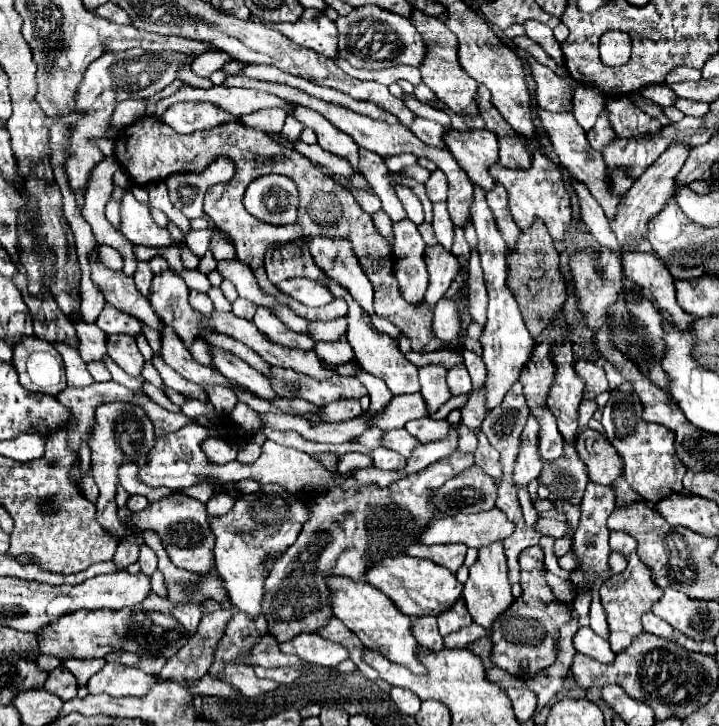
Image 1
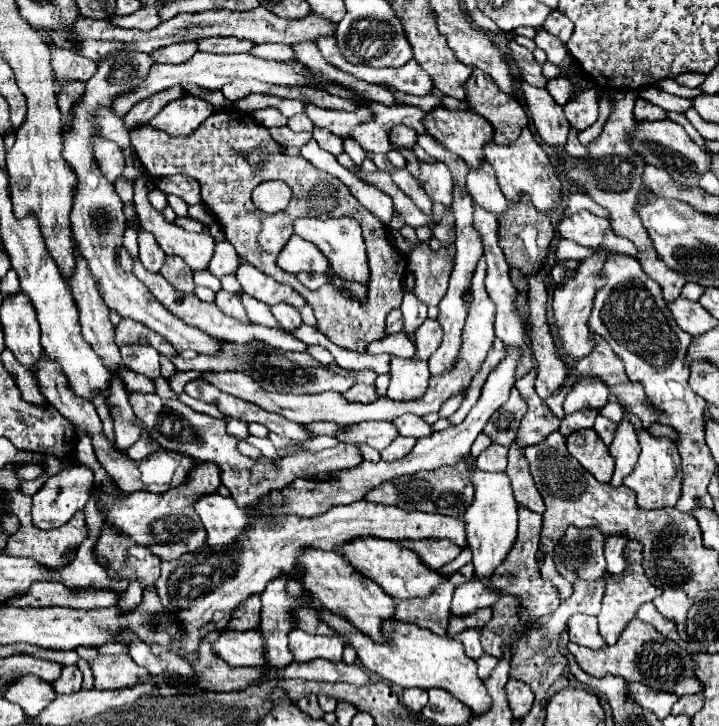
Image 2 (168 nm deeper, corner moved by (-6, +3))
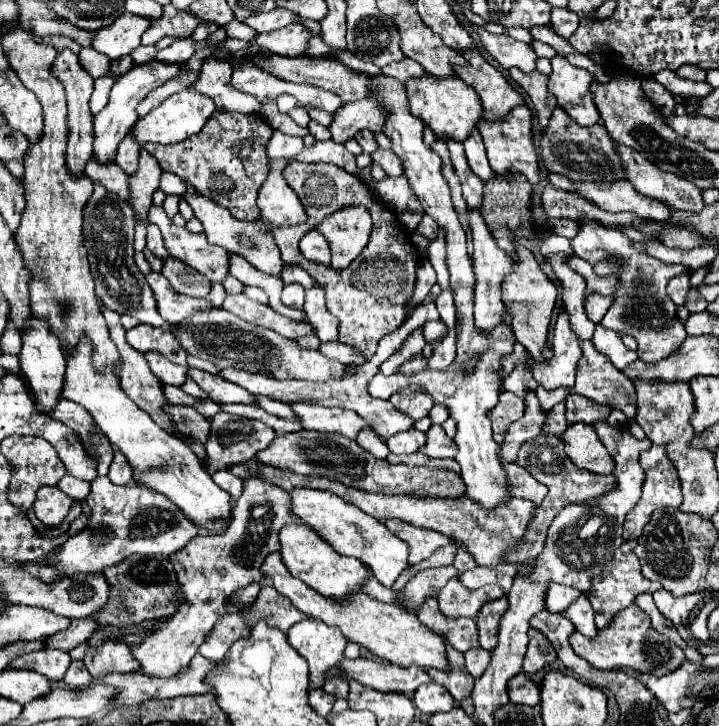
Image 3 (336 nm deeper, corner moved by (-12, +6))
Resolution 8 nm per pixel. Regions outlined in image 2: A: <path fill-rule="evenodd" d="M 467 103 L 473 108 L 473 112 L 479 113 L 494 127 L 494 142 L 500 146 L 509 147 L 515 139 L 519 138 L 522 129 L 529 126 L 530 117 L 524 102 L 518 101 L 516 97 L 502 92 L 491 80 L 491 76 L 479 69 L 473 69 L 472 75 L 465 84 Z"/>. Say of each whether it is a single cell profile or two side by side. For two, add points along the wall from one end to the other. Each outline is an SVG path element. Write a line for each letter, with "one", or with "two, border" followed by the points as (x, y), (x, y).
A: one

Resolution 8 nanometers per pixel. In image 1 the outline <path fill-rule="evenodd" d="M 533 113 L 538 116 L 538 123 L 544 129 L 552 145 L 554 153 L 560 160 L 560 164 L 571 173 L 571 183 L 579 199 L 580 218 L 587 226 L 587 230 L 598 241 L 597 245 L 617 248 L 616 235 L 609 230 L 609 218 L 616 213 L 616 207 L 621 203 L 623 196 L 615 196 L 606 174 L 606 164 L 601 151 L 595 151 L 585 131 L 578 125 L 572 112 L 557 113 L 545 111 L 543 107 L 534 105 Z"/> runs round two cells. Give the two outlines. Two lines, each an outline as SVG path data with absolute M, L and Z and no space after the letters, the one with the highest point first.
M534 105L533 113L537 114L537 121L540 123L540 127L546 132L552 149L560 160L560 164L568 169L571 173L571 178L580 180L580 183L584 183L584 186L588 187L597 203L600 203L601 207L604 208L606 218L612 218L623 196L613 195L601 151L595 151L591 147L590 142L586 139L585 131L578 125L578 121L574 119L572 112L557 113L545 111L543 107Z
M571 178L571 183L580 202L580 218L586 224L589 233L598 241L597 245L616 249L616 235L609 230L609 218L606 218L604 208L597 203L584 183L573 178Z

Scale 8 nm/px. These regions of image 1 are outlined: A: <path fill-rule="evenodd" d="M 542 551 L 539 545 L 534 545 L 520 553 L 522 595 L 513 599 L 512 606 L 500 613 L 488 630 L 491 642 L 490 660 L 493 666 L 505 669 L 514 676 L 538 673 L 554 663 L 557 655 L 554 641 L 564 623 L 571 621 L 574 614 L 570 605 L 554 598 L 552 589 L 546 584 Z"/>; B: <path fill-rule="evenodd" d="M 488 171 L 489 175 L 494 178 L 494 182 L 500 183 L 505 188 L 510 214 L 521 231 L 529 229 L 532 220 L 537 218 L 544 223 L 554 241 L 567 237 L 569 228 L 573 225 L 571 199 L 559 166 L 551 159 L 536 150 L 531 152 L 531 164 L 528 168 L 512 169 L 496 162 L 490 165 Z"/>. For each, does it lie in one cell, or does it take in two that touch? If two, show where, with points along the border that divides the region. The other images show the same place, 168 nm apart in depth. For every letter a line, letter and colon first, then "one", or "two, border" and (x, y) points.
A: one
B: one

